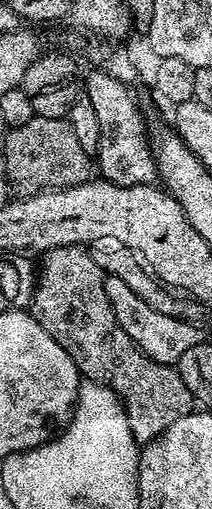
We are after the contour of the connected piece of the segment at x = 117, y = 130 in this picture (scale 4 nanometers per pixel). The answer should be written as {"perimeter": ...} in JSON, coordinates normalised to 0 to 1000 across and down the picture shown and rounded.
{"perimeter":[[[467,132],[415,153],[392,153],[392,189],[425,194],[443,220],[462,224],[472,287],[443,303],[443,316],[472,322],[467,346],[547,363],[712,363],[741,354],[736,314],[717,310],[703,248],[679,248],[642,198],[599,165]]]}

